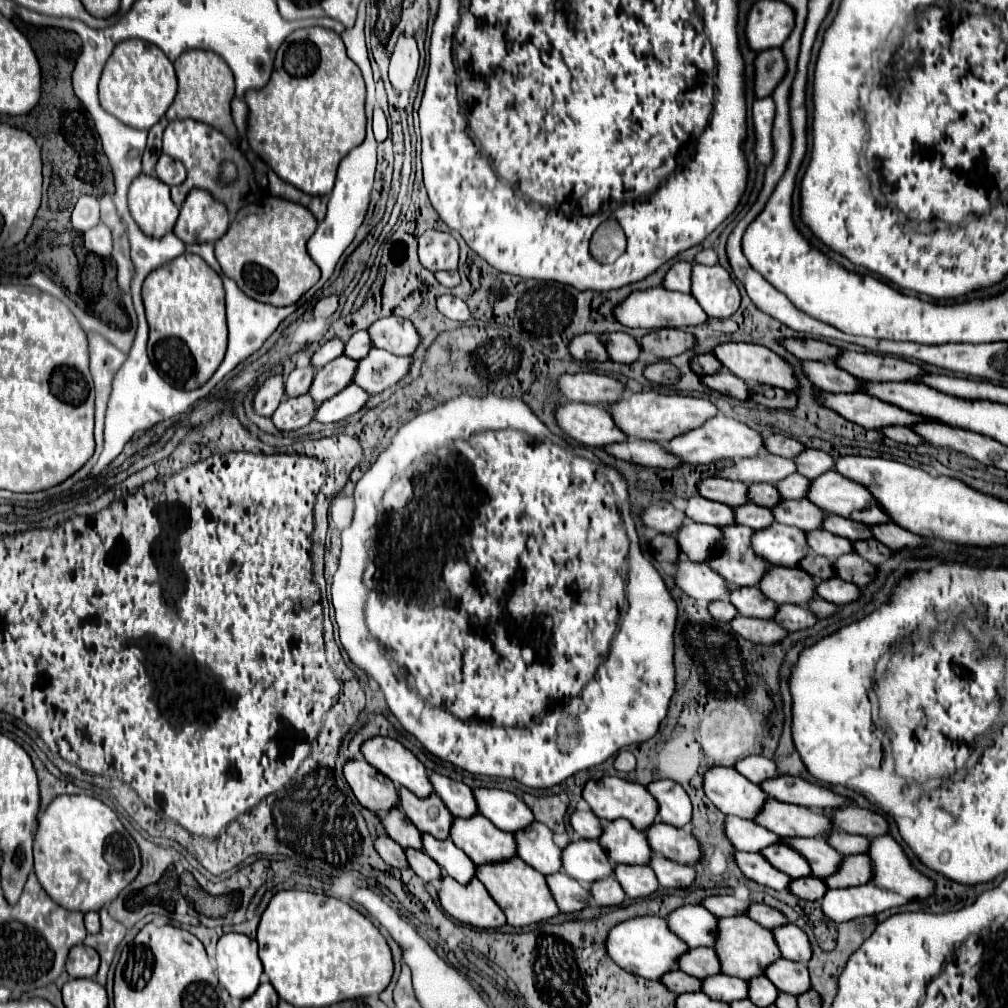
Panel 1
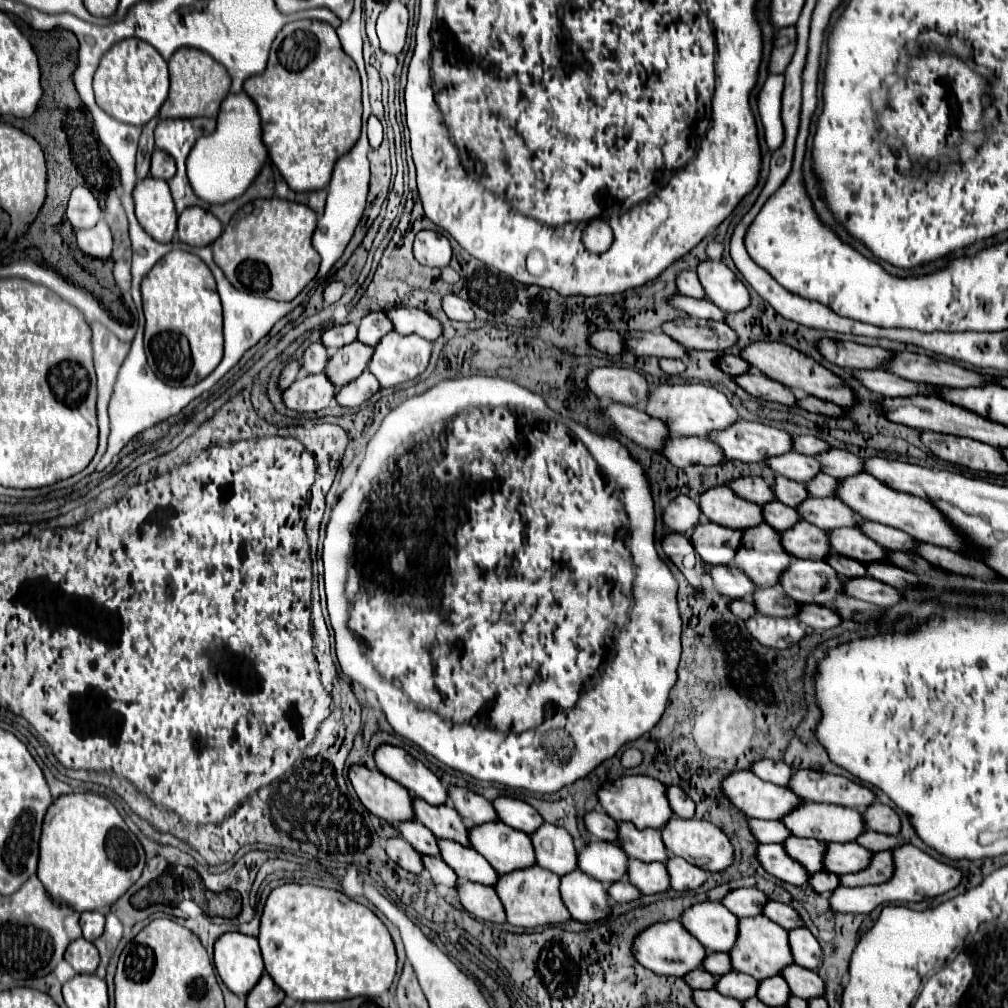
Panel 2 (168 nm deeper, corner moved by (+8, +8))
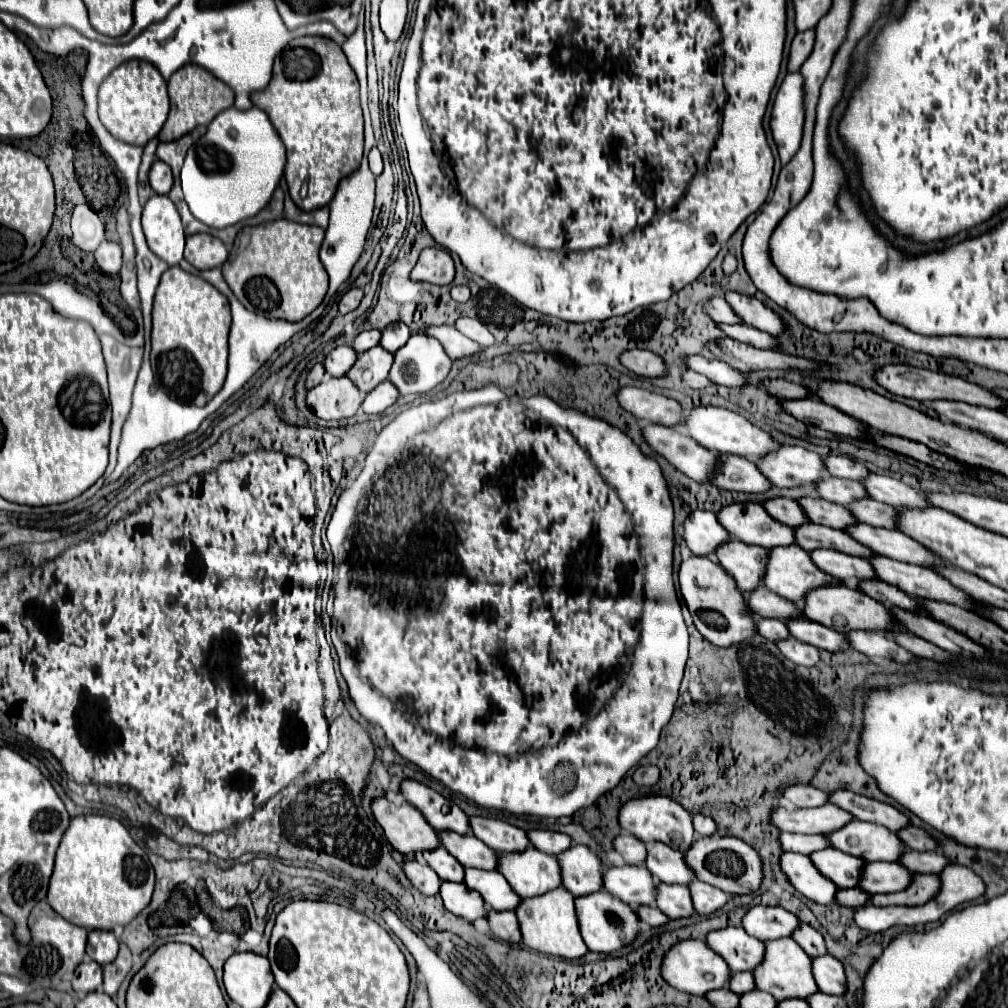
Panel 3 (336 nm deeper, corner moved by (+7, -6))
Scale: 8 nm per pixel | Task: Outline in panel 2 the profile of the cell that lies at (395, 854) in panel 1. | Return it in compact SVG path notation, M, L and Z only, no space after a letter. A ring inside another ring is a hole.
M388 838L384 850L386 850L388 858L392 862L396 862L398 866L402 866L404 870L414 872L414 874L420 874L422 872L420 854L404 838Z

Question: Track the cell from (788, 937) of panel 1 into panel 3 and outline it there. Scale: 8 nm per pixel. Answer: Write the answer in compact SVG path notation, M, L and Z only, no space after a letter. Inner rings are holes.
M833 956L813 958L813 976L821 992L843 996L845 994L845 968Z

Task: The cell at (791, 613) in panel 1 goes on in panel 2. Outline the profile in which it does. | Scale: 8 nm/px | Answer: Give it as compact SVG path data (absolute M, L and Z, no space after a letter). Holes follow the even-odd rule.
M800 604L800 614L796 620L822 632L826 628L834 628L840 622L840 616L834 612L832 606L818 606L818 604Z

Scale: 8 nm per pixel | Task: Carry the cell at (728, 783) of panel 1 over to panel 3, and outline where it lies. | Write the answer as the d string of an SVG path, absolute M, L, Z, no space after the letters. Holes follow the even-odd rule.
M827 804L821 808L807 808L797 812L787 812L785 808L773 810L773 824L781 832L797 832L797 834L829 834L837 832L845 824L853 820L849 812L837 808L835 804Z

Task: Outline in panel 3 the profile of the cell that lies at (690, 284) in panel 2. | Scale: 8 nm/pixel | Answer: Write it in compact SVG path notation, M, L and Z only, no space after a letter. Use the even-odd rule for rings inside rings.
M711 298L709 302L705 302L705 310L707 314L721 324L741 324L743 320L729 308L725 298Z

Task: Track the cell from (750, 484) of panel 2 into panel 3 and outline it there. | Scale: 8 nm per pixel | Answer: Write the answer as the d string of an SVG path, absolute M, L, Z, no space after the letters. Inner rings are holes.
M773 498L773 500L767 500L763 506L775 520L781 520L783 524L787 524L791 528L799 528L801 524L809 522L809 518L805 516L805 510L801 508L801 504L797 500Z

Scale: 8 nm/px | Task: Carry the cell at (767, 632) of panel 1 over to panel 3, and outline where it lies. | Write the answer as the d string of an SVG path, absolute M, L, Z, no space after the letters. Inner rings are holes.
M797 638L779 640L777 646L783 652L783 656L789 658L791 662L795 662L795 664L801 664L801 666L817 666L821 662L819 650L813 648L813 646L809 646L809 644L805 644L805 642L799 642Z

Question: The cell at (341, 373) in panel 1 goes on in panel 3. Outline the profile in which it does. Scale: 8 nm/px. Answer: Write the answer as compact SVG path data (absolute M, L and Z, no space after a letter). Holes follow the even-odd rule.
M375 346L369 352L359 354L357 362L353 364L353 368L347 374L355 382L355 386L367 394L377 384L387 380L391 364L393 364L393 354L381 346Z

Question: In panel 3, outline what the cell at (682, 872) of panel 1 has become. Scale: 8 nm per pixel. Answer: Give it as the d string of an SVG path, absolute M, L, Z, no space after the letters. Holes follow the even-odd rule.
M693 880L689 884L691 896L693 896L693 906L697 910L697 914L715 914L719 908L723 908L729 900L729 894L725 894L723 890L717 890L715 886L709 886L701 880Z

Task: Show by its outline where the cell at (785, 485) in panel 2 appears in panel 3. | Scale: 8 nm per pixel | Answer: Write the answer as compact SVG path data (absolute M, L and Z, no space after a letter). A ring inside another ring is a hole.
M801 498L799 504L805 508L805 514L813 524L823 524L839 530L847 530L853 524L859 524L853 512L845 506L839 506L821 498Z

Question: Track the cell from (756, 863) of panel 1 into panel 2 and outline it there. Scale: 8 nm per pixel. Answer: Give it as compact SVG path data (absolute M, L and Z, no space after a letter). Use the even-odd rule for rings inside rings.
M760 844L756 848L756 858L760 866L774 878L794 884L794 886L806 886L808 884L808 872L804 866L800 866L796 860L792 860L780 844Z

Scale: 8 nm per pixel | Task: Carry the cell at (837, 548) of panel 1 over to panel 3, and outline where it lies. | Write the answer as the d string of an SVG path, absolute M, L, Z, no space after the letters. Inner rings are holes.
M885 556L871 558L869 562L875 566L875 572L883 582L889 582L901 588L903 592L909 592L909 596L915 596L921 600L925 598L925 600L955 604L959 608L975 612L981 618L989 618L985 616L983 606L977 600L973 600L973 596L969 596L967 592L961 592L961 588L949 584L949 580L945 580L943 576L937 576L937 572L929 568L889 560Z

